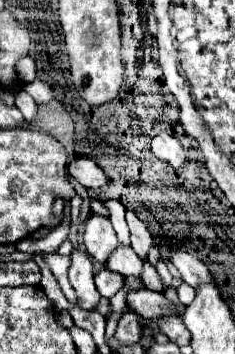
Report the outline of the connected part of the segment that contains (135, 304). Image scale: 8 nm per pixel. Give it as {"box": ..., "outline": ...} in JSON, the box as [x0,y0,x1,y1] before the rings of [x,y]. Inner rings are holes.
{"box":[127,289,179,319],"outline":[[[151,289],[131,291],[127,295],[127,305],[135,313],[139,313],[143,319],[159,319],[159,317],[179,315],[177,307],[161,291],[151,291]]]}

